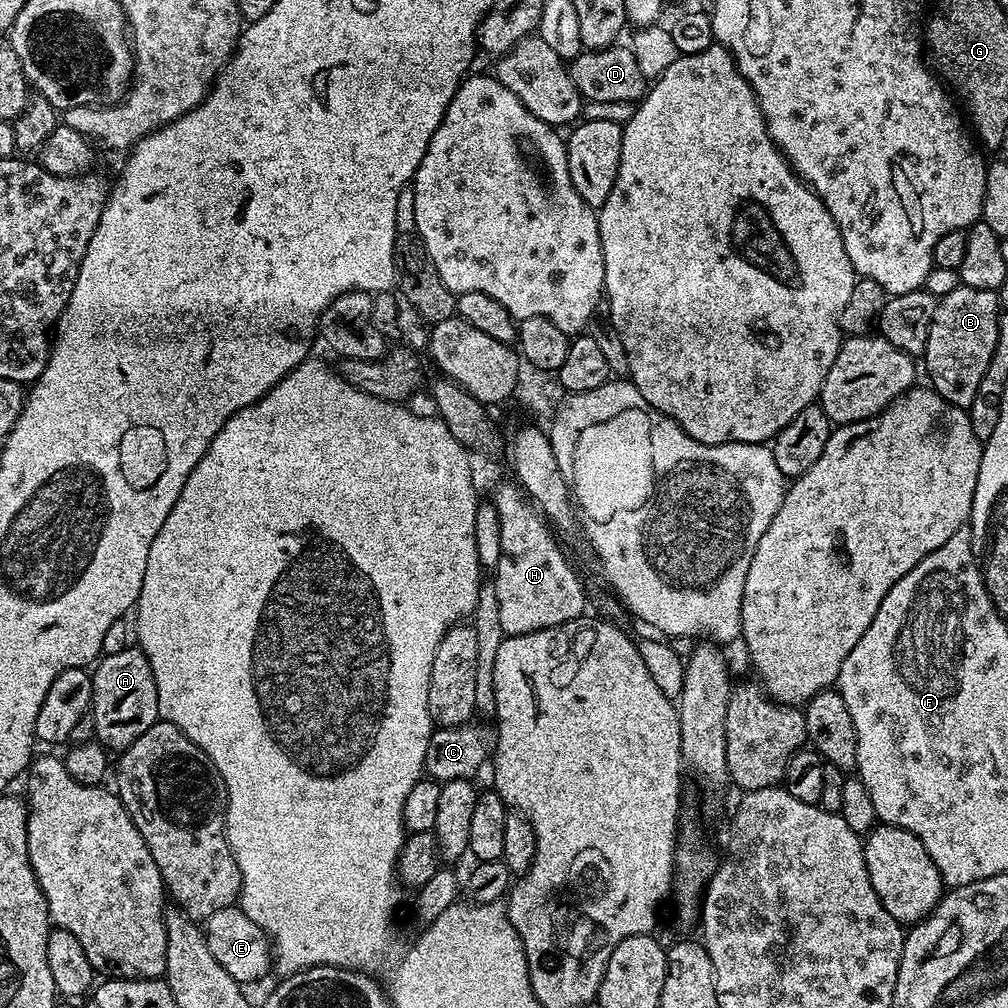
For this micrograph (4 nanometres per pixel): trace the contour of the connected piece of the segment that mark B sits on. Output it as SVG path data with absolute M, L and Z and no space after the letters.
M959 286L937 299L934 326L930 326L930 342L926 342L922 368L928 371L927 383L946 402L965 410L974 402L986 366L990 366L990 358L994 358L1001 311L999 295L986 290Z

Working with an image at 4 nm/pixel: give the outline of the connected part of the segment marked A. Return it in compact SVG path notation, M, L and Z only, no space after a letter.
M127 646L118 654L105 655L95 668L91 673L90 709L90 715L96 723L95 739L109 750L123 750L142 738L142 734L146 734L146 730L150 730L150 726L160 720L158 690L154 674L150 670L150 662L139 647Z

